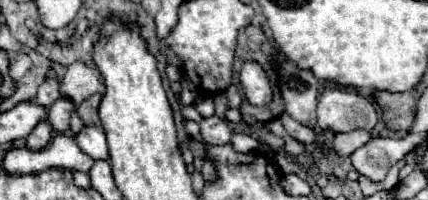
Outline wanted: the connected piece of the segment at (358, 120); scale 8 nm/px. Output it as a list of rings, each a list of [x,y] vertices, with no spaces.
[[[326,89],[318,101],[318,127],[322,131],[346,133],[354,129],[372,131],[378,121],[374,103],[356,91]]]

